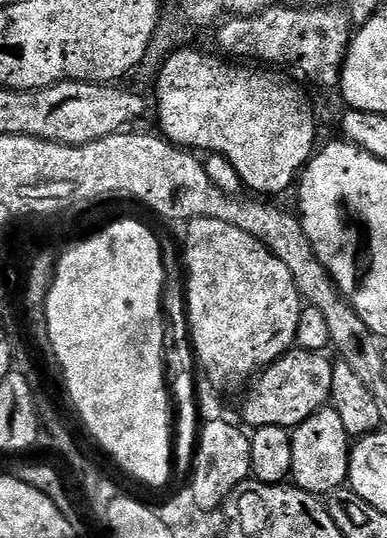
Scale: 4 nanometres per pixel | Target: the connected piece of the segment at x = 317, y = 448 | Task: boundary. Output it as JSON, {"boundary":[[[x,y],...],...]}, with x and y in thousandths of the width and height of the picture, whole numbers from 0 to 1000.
{"boundary":[[[853,755],[814,766],[791,784],[752,797],[760,859],[755,861],[752,898],[786,914],[829,926],[853,914],[876,914],[899,898],[899,844],[904,812],[884,777]]]}

